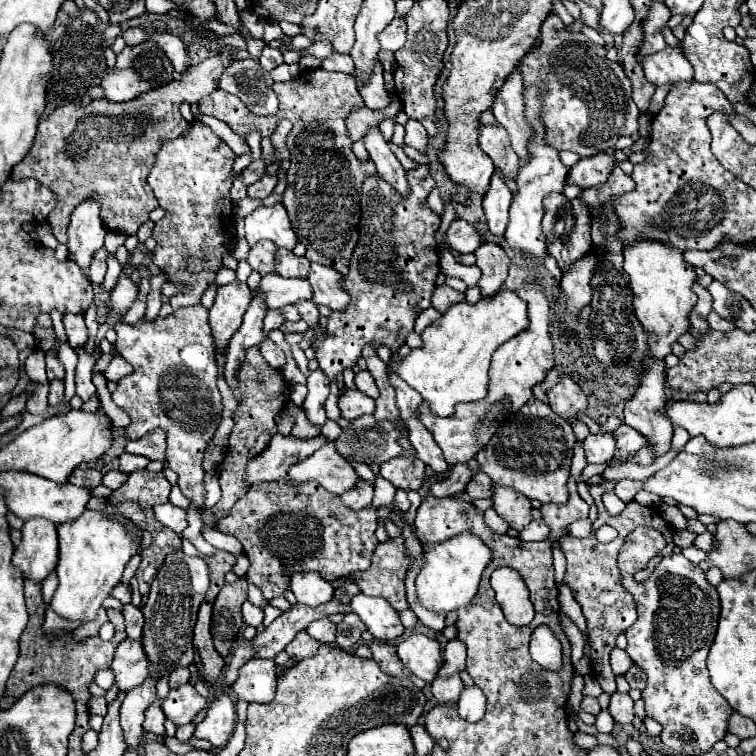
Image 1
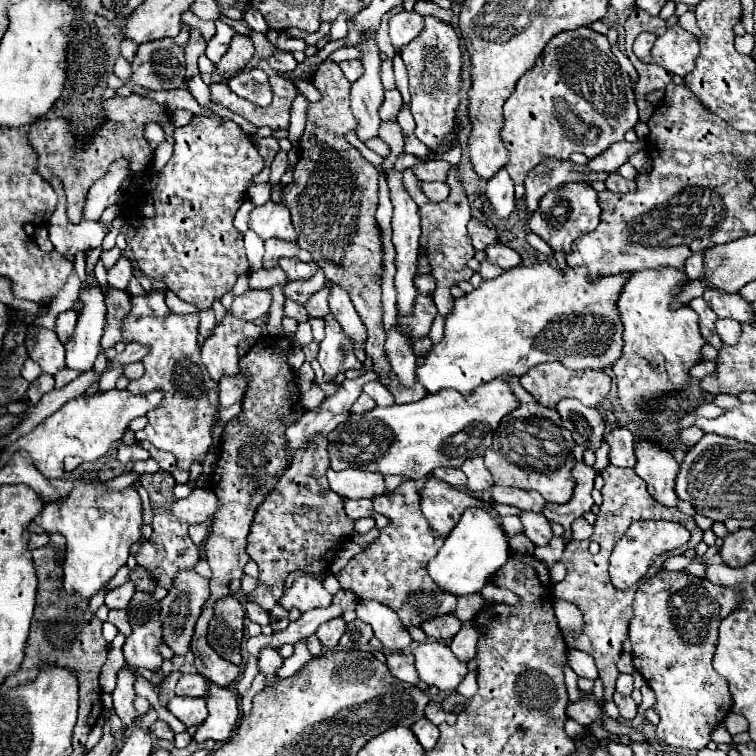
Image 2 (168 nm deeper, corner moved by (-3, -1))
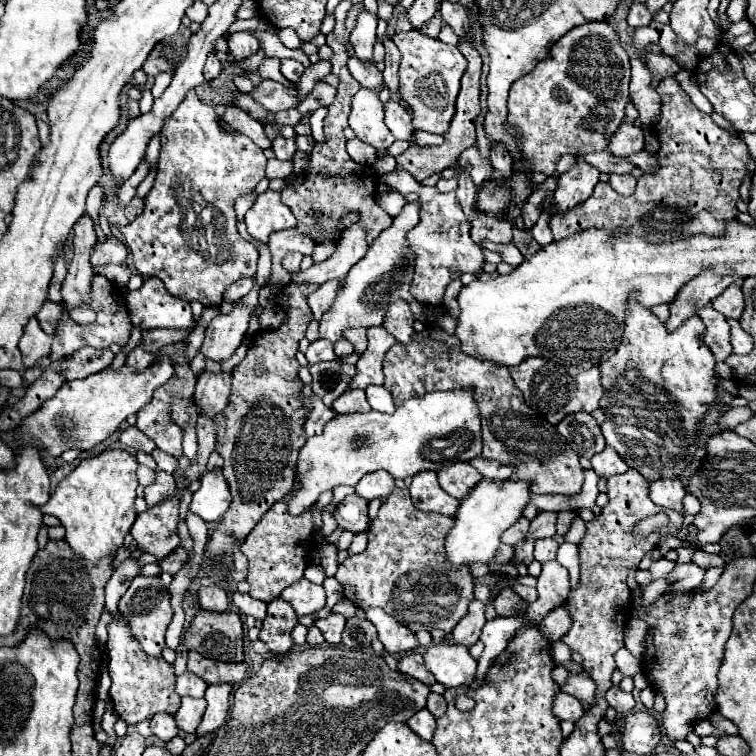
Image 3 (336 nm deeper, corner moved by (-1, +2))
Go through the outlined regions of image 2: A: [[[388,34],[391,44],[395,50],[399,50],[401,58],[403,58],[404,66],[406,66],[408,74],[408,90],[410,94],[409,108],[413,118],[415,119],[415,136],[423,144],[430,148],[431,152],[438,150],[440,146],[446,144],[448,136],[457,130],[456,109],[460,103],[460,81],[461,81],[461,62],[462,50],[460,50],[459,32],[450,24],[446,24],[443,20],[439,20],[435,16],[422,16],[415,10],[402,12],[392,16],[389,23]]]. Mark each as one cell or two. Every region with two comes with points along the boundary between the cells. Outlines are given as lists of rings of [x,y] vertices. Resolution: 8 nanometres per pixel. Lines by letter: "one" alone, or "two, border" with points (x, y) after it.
A: two, border (422, 16), (423, 27), (400, 51)

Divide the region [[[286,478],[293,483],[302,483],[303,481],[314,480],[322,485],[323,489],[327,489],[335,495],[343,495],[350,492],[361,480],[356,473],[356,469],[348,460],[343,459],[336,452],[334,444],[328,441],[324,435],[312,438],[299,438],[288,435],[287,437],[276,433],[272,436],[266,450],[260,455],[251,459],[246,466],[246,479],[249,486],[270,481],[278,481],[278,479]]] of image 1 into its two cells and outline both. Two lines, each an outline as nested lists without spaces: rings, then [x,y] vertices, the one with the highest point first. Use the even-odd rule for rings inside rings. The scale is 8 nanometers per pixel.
[[[276,433],[266,450],[251,459],[246,466],[246,479],[249,486],[286,478],[291,465],[305,461],[328,441],[324,435],[312,438],[287,437]]]
[[[327,441],[305,461],[291,465],[286,479],[293,483],[314,480],[322,485],[323,489],[341,496],[350,492],[361,477],[348,460],[336,452],[334,444]]]

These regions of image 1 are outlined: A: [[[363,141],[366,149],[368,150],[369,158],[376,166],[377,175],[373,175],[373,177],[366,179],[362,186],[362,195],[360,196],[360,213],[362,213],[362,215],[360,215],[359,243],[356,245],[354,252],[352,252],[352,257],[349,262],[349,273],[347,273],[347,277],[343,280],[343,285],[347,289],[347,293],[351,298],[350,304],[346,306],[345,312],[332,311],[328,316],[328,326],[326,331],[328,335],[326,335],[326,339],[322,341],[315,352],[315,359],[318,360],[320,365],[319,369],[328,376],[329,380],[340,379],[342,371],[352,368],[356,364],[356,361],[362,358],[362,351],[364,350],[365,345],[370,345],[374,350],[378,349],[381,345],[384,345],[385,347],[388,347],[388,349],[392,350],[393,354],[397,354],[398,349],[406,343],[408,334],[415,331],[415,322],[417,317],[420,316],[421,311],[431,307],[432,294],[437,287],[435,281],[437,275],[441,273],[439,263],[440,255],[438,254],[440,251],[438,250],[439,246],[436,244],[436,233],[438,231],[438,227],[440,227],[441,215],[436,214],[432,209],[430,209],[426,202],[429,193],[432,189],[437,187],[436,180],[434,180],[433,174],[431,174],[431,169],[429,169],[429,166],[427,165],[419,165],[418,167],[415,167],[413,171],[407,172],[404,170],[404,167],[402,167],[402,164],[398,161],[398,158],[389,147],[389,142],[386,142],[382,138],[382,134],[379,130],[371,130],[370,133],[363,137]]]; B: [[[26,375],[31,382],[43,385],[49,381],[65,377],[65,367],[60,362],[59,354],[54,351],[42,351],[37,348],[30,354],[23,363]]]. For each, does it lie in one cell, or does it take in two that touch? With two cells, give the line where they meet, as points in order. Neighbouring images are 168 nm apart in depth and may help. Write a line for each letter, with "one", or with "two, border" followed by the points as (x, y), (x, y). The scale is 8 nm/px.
A: two, border (407, 172), (406, 177), (409, 185), (407, 196), (400, 195), (377, 175)
B: two, border (46, 352), (44, 355), (44, 368), (46, 377), (49, 380)

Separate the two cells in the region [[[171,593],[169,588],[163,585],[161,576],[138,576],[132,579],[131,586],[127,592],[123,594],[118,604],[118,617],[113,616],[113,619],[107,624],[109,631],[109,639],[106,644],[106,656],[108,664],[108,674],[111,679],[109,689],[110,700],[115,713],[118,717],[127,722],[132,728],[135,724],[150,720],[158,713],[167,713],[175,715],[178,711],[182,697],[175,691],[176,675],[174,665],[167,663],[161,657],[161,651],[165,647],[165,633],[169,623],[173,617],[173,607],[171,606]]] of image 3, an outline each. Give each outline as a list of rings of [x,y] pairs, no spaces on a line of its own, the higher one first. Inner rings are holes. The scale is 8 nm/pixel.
[[[138,576],[132,579],[131,586],[128,587],[118,604],[118,612],[127,618],[136,642],[139,642],[141,649],[152,657],[161,656],[161,651],[166,645],[165,630],[171,623],[174,613],[170,601],[171,593],[169,588],[163,585],[161,576]]]
[[[122,613],[107,624],[109,639],[106,644],[108,674],[111,679],[109,689],[110,700],[118,717],[127,722],[132,728],[135,724],[150,720],[158,713],[175,715],[178,711],[182,697],[175,691],[176,675],[174,665],[159,656],[147,655],[136,642],[131,632],[131,626]]]

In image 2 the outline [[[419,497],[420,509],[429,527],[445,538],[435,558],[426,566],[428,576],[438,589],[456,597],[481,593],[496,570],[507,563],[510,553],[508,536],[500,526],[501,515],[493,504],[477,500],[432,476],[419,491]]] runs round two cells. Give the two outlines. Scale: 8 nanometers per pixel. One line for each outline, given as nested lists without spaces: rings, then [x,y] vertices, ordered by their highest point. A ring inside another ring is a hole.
[[[428,477],[423,489],[419,491],[420,509],[429,527],[442,538],[455,529],[465,510],[480,509],[502,523],[502,517],[493,504],[477,500],[467,492],[457,490],[450,484],[435,477]]]
[[[480,509],[465,510],[435,558],[428,562],[427,574],[438,589],[456,597],[470,596],[490,584],[490,577],[507,563],[509,553],[508,536],[494,517]]]

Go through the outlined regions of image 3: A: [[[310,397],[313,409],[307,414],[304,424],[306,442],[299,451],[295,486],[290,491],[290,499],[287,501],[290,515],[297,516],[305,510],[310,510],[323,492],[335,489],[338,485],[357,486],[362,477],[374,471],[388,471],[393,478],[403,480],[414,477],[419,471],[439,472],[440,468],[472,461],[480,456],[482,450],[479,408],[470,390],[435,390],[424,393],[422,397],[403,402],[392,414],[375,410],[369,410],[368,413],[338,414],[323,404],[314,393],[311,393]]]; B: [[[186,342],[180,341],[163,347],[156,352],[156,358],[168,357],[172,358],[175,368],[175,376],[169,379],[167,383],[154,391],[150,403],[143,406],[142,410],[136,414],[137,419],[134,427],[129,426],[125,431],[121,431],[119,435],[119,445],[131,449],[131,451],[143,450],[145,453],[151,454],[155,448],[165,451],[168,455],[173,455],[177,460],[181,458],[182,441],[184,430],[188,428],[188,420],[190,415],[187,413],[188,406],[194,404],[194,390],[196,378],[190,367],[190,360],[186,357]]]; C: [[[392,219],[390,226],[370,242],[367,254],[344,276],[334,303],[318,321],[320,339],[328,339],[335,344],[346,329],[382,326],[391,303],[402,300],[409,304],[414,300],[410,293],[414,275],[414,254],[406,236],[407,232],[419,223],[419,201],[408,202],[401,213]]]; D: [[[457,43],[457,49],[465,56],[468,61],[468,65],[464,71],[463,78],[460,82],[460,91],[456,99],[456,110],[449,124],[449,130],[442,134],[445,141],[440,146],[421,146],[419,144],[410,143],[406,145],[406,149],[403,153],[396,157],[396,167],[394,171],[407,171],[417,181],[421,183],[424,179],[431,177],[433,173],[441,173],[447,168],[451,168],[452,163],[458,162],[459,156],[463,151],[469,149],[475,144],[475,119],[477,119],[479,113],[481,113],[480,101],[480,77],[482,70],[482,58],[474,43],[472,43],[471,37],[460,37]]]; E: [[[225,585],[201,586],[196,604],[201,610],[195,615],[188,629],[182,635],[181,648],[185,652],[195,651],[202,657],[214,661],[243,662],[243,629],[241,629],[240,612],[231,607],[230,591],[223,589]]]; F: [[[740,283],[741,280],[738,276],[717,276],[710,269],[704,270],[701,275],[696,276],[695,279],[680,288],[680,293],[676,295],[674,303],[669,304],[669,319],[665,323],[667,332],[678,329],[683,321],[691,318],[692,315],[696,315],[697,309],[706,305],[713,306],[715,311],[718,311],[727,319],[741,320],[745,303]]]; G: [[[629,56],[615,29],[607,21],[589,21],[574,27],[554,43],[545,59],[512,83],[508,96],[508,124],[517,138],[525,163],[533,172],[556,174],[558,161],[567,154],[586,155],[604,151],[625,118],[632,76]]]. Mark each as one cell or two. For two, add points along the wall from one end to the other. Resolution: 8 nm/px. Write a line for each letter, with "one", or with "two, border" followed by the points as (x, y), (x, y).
A: two, border (338, 414), (335, 414), (325, 424), (319, 434), (306, 438)
B: two, border (134, 426), (143, 432), (156, 447)
C: one
D: one
E: two, border (231, 607), (222, 612), (214, 612), (204, 607), (201, 608)
F: two, border (739, 283), (733, 282), (730, 284), (711, 303), (712, 305)
G: one

